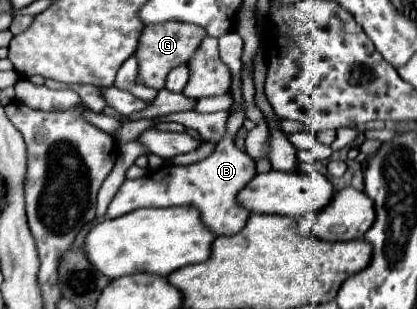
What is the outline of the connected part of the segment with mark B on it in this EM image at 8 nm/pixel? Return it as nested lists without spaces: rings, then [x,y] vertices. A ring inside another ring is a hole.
[[[242,99],[238,111],[234,111],[228,119],[226,137],[214,147],[210,157],[198,163],[192,163],[192,165],[170,165],[168,163],[160,167],[158,171],[152,171],[140,179],[134,179],[134,181],[126,179],[124,185],[114,195],[106,217],[114,219],[134,209],[140,209],[140,207],[194,207],[200,211],[202,223],[214,235],[220,237],[220,235],[238,233],[244,227],[250,213],[236,203],[236,193],[256,175],[254,161],[246,153],[236,149],[234,145],[234,135],[242,127],[244,121],[246,121],[246,109],[244,109],[244,99]]]

